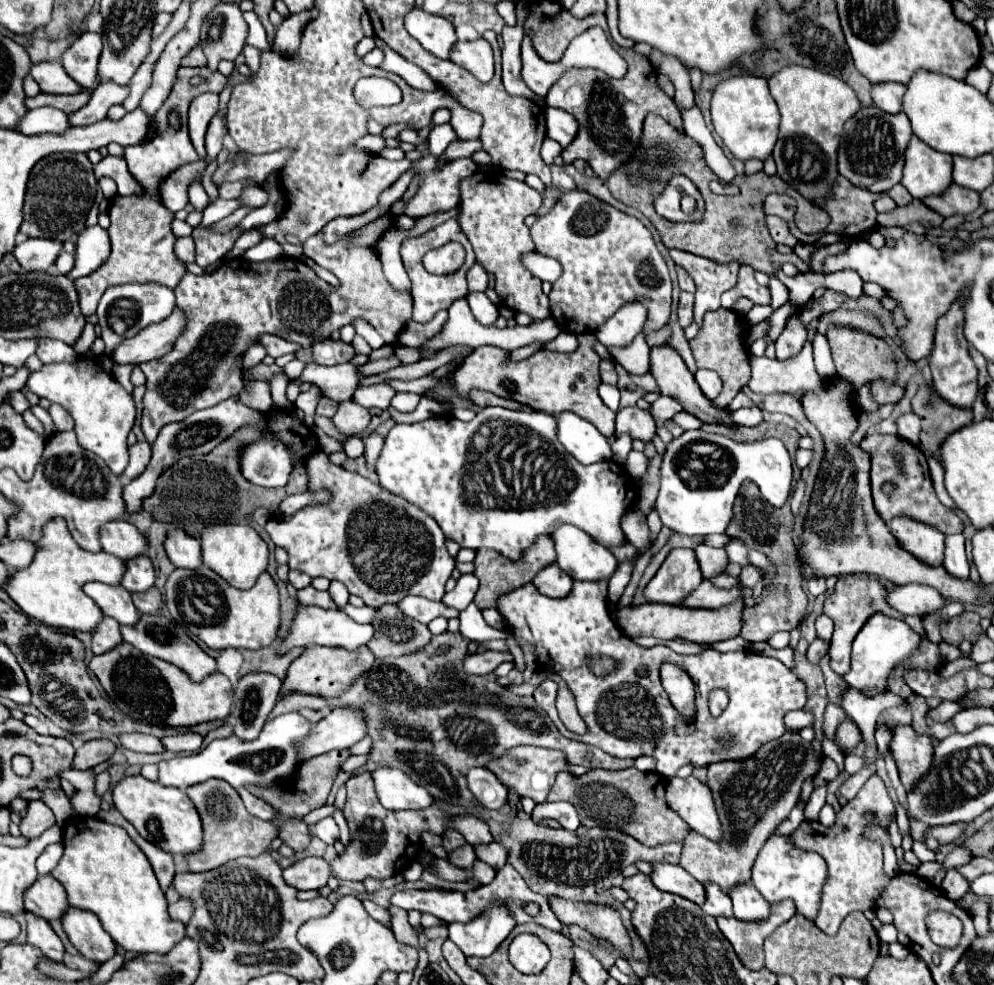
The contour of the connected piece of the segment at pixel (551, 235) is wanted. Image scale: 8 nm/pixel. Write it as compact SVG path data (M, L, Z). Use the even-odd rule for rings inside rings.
M571 190L561 196L561 200L551 208L549 214L541 216L531 226L531 238L535 242L537 252L557 258L563 266L561 278L553 284L553 290L549 292L551 316L555 318L555 322L559 324L559 328L563 332L569 332L569 334L595 332L623 304L633 304L633 302L639 302L647 308L647 320L643 326L645 336L663 328L669 322L669 314L671 314L669 270L653 242L651 232L635 216L619 212L613 206L609 206L581 190Z

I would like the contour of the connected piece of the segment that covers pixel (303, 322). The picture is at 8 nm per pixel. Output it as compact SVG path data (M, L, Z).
M317 232L313 238L309 238L303 244L305 256L313 258L319 266L329 268L335 276L339 276L337 288L321 280L301 260L295 260L289 256L279 256L279 260L265 260L265 262L227 260L215 272L207 276L185 274L181 278L181 282L175 286L175 296L177 296L177 306L185 310L189 316L187 328L183 336L175 342L175 348L169 354L165 354L159 360L141 364L141 370L147 376L147 384L145 384L147 390L143 398L145 414L141 418L141 428L149 444L155 442L159 430L165 424L181 422L197 410L211 408L219 404L221 400L233 394L239 394L243 388L241 356L255 340L259 340L267 332L277 334L277 336L283 332L297 332L297 334L327 338L331 332L343 328L353 318L363 316L375 326L375 330L385 338L387 344L397 340L399 332L411 320L411 306L413 306L411 292L399 292L391 288L391 284L387 284L387 278L383 276L383 264L375 248L351 244L351 236L355 236L355 232L349 232L347 236L343 236L343 240L337 240L335 244L323 244L323 232Z

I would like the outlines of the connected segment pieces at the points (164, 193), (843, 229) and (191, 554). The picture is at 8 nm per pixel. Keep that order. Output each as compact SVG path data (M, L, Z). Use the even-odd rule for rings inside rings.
M197 160L195 164L185 164L179 170L171 172L169 178L165 178L165 182L161 184L161 198L167 204L169 210L177 212L183 210L189 204L189 196L187 190L191 186L193 180L201 180L203 172L207 168L205 160Z
M839 176L833 184L833 198L823 206L831 216L829 232L859 240L863 234L877 230L875 200L877 194L853 186L847 178Z
M169 530L165 550L175 568L199 568L203 564L201 544L183 530Z

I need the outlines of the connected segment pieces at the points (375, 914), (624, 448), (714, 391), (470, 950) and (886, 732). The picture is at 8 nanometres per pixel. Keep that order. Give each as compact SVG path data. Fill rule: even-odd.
M363 900L363 906L365 906L365 910L369 912L369 916L371 916L371 918L375 918L375 920L379 920L381 924L389 926L389 912L387 912L385 908L377 906L377 904L375 904L375 902L371 902L371 900Z
M621 436L621 438L617 438L615 444L613 444L611 448L613 448L613 452L619 456L619 462L623 464L625 458L627 458L627 454L629 454L629 450L631 450L631 438L629 438L629 436Z
M697 370L695 372L695 380L697 380L697 384L701 386L701 390L703 390L703 394L707 398L715 400L715 396L719 396L723 382L719 380L719 376L715 372L711 372L711 370Z
M495 906L467 924L449 924L449 938L465 956L491 956L515 924L507 908Z
M877 724L877 732L875 732L875 740L877 740L877 746L879 746L879 752L883 756L887 756L891 750L889 750L889 744L891 744L891 728L887 724Z

